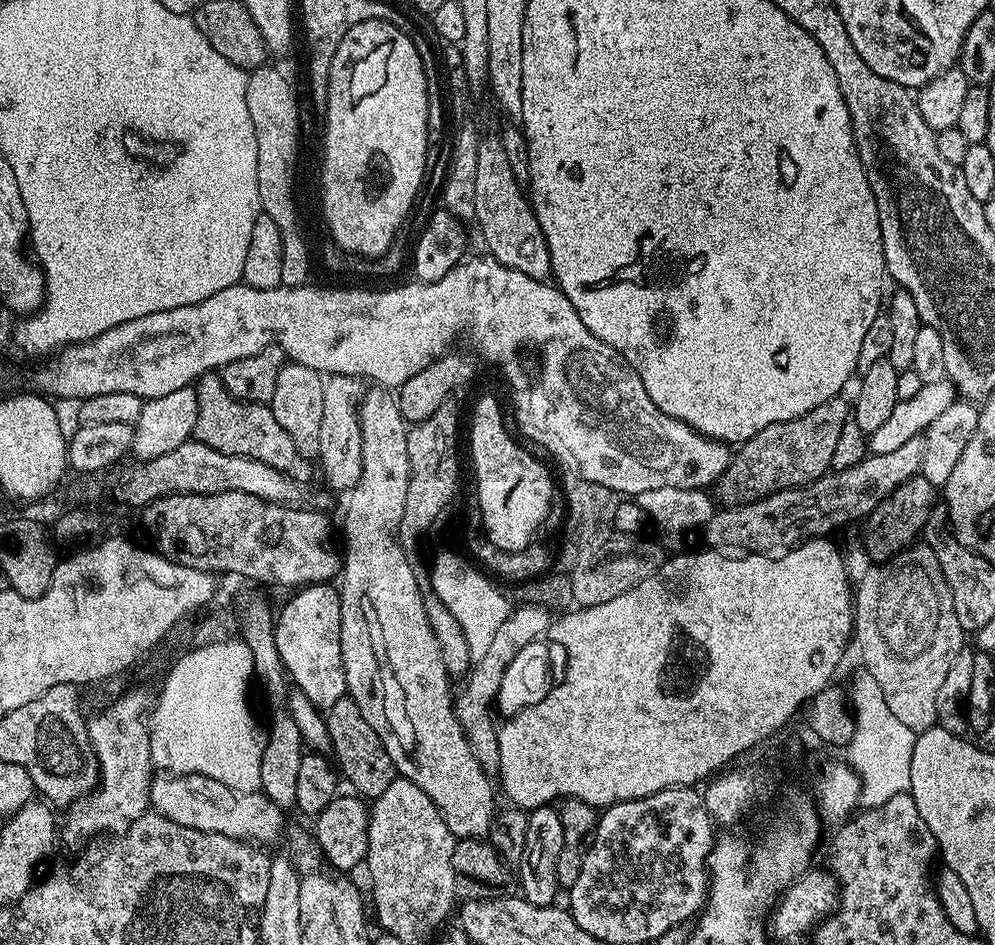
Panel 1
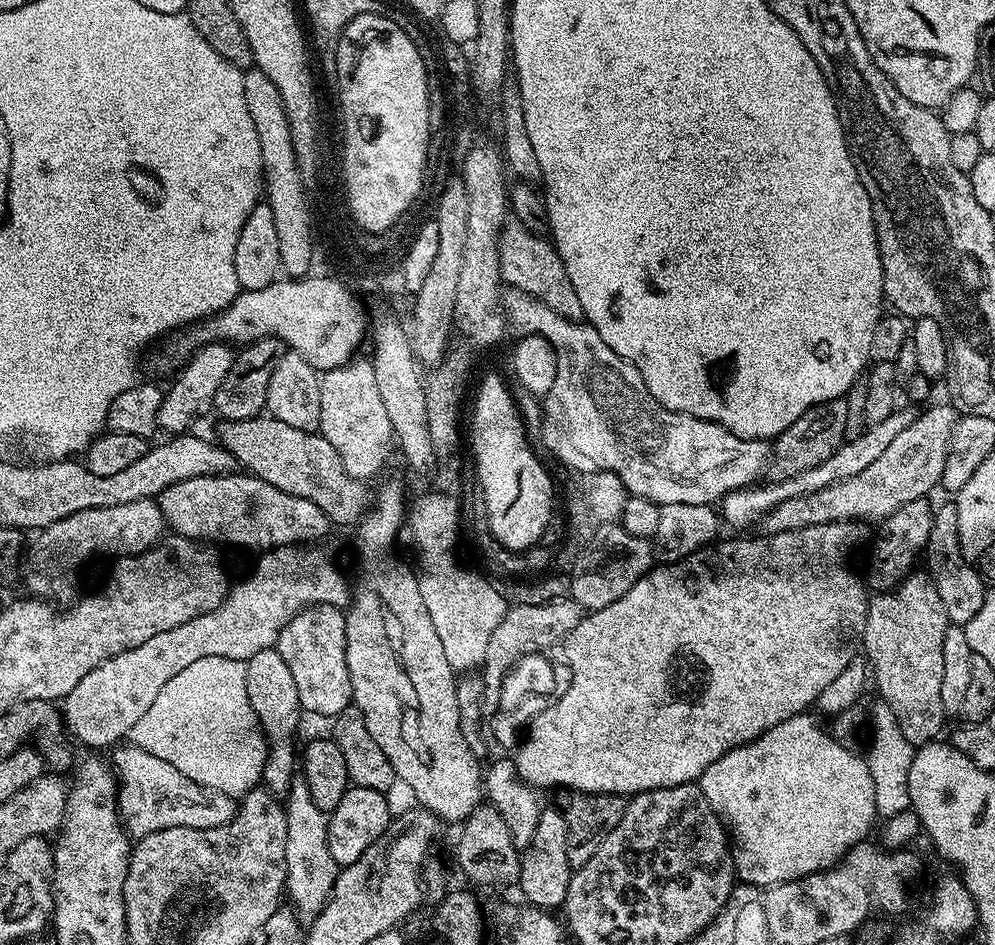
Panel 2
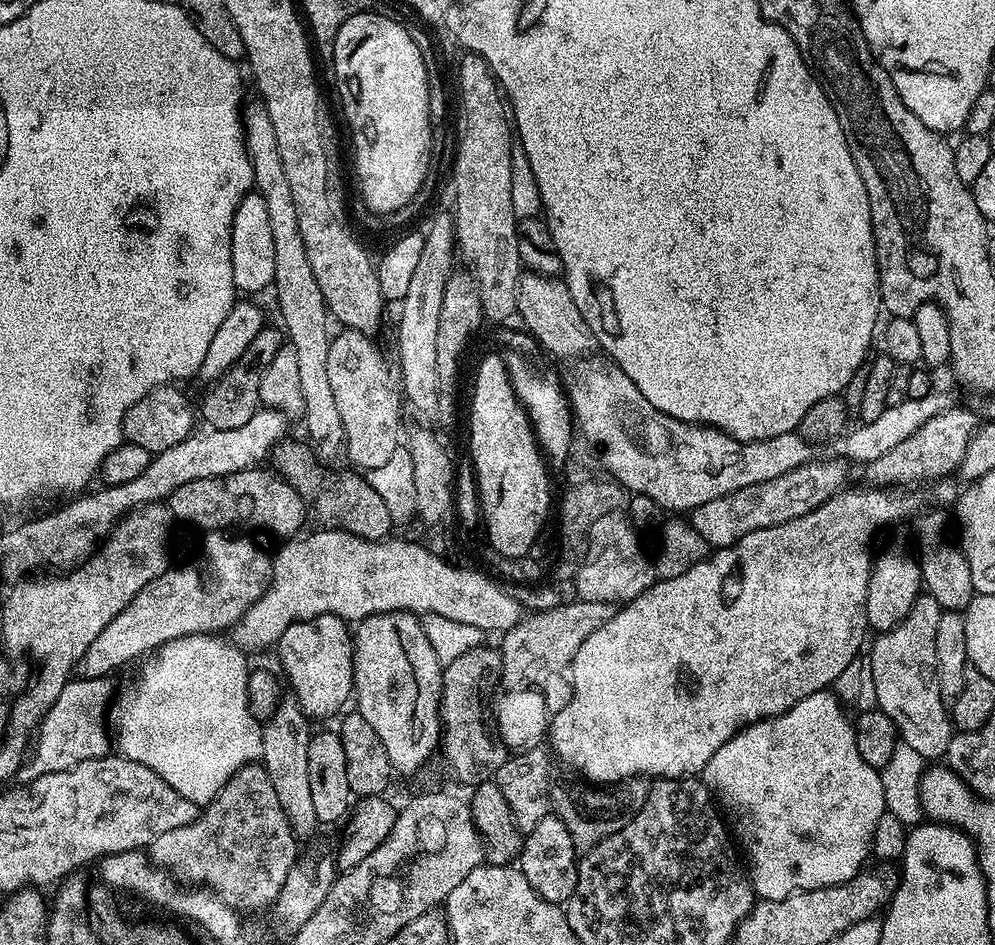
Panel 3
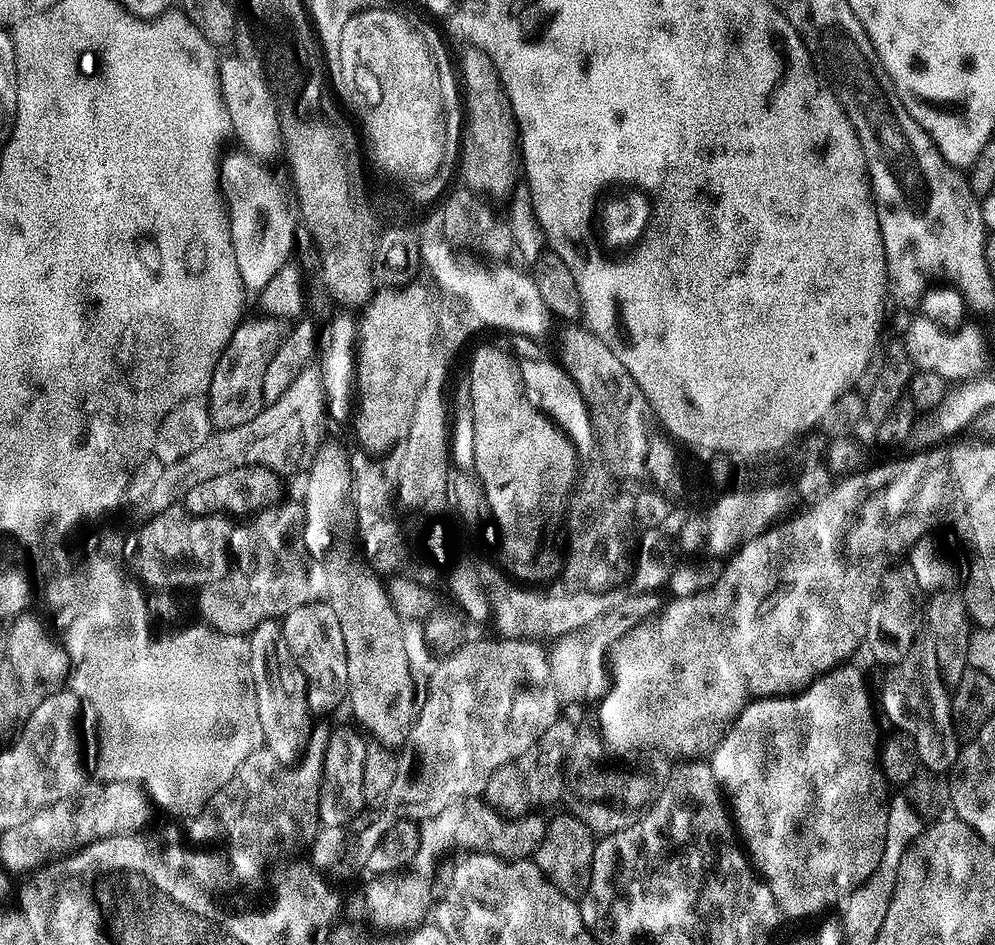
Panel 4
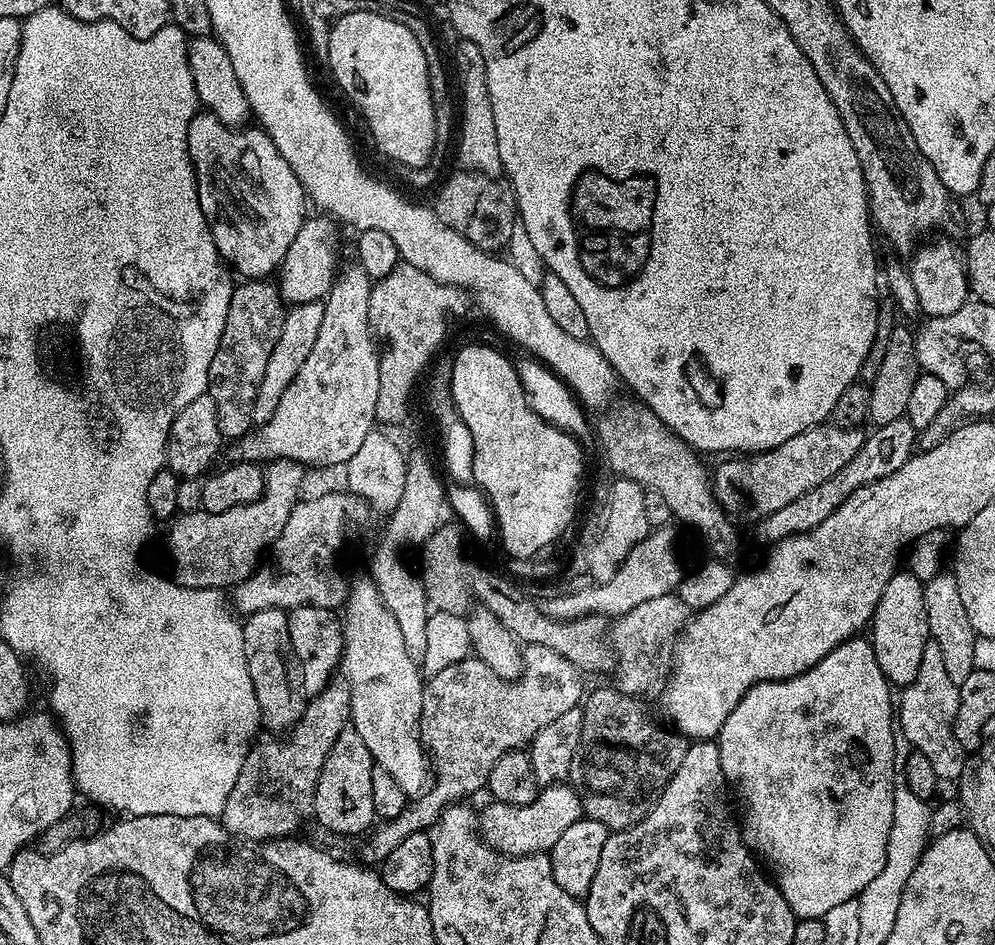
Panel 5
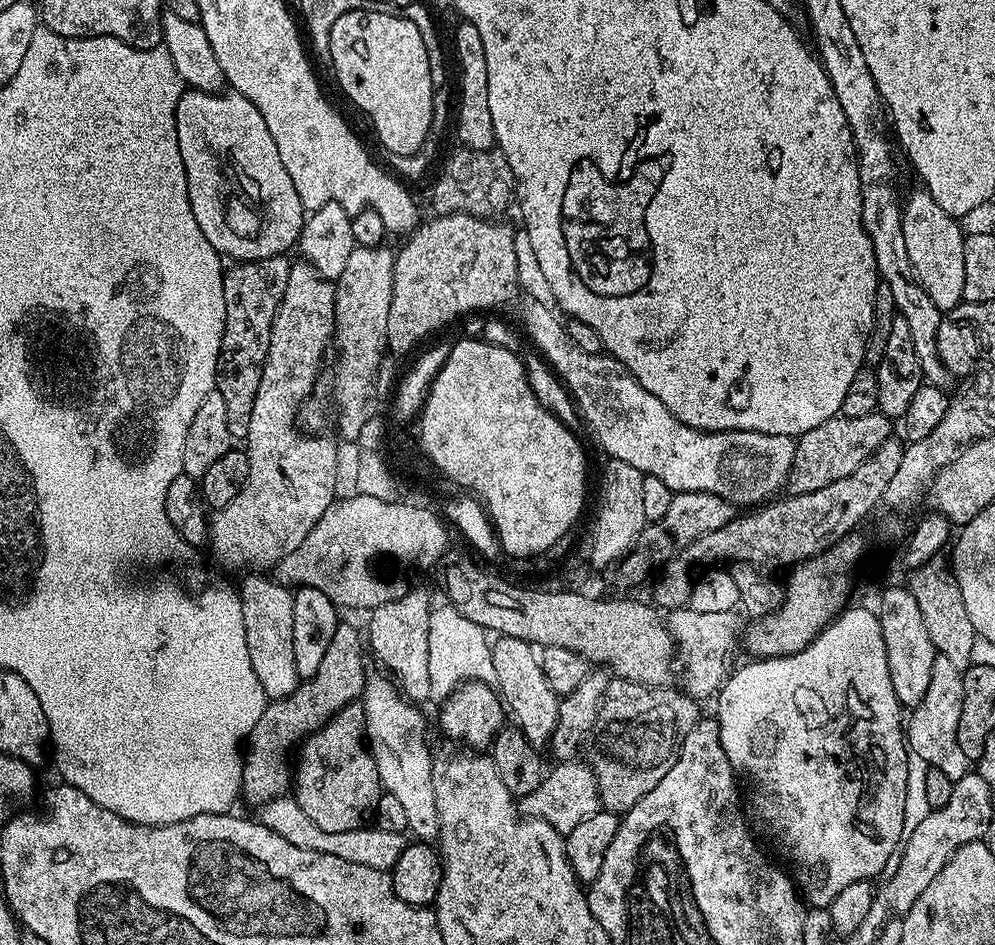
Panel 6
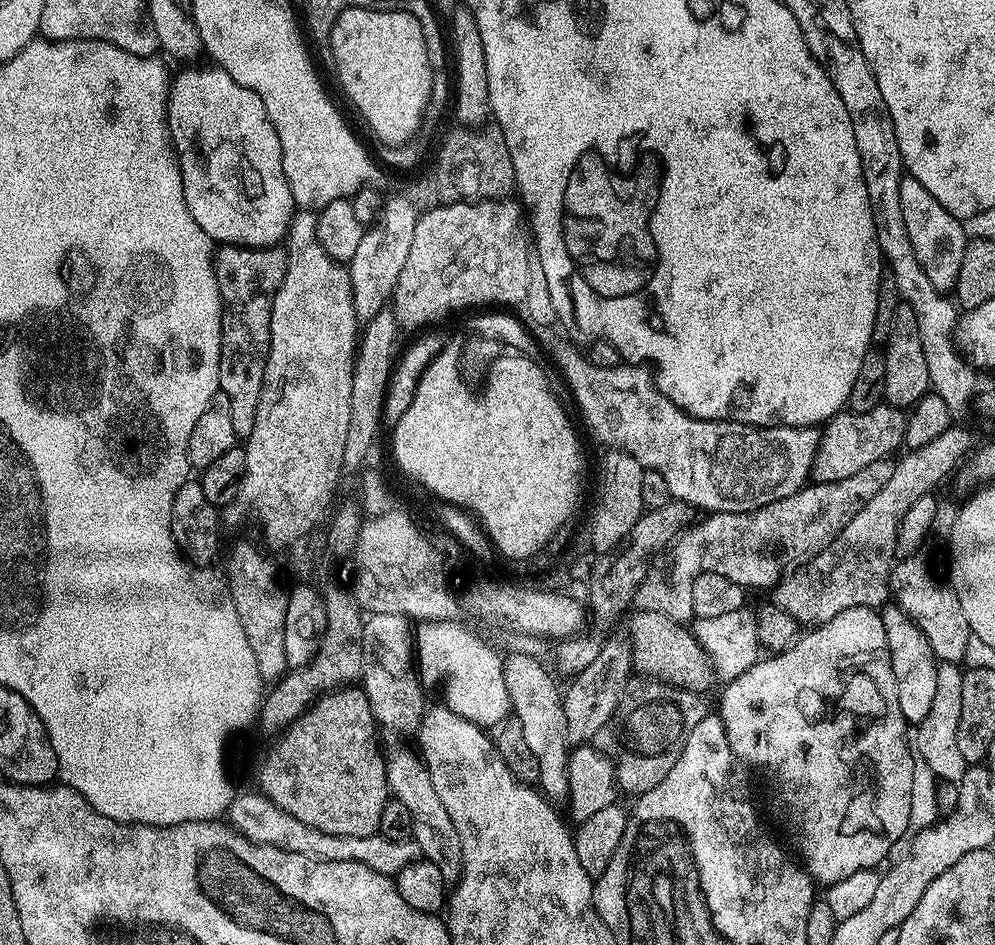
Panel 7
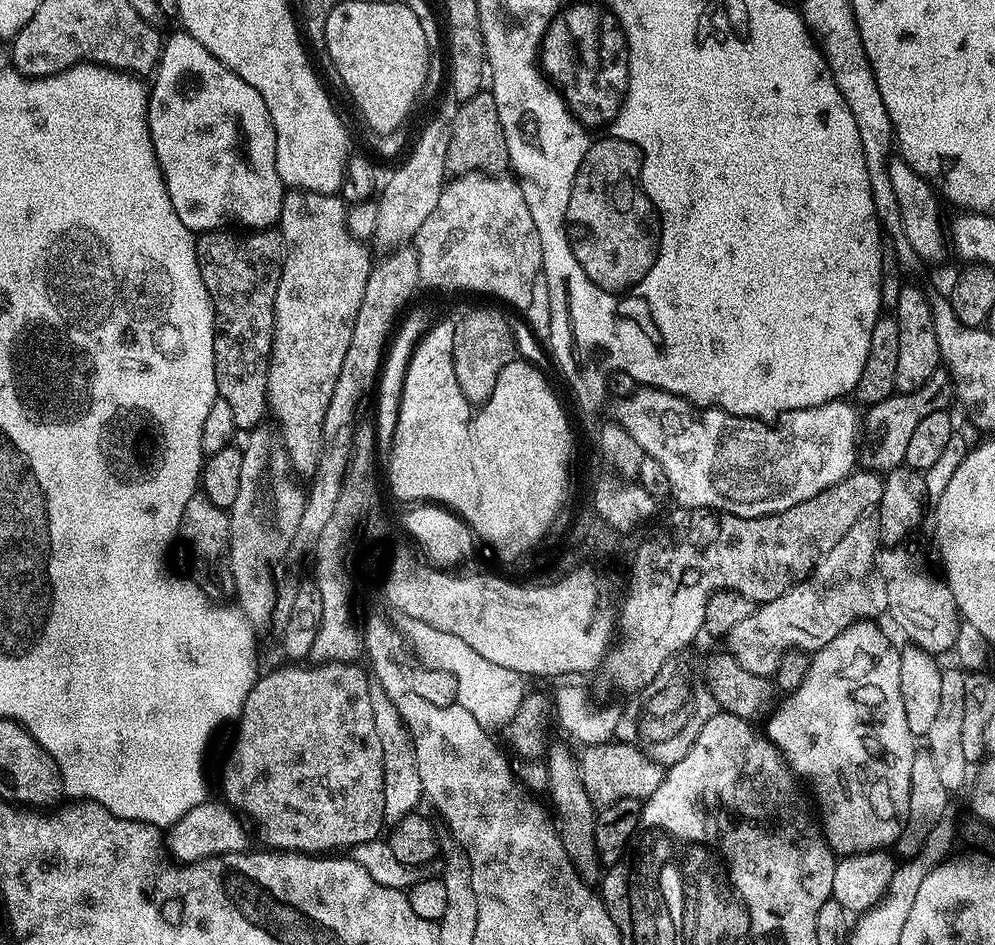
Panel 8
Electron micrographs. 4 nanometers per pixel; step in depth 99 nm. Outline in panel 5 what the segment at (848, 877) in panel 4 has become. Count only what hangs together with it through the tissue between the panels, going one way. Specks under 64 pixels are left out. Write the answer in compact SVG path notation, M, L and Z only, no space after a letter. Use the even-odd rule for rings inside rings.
M853 638L848 640L844 644L839 644L834 650L830 650L830 654L826 654L826 658L822 658L822 662L818 662L810 670L806 670L802 674L798 674L794 678L789 680L771 680L765 684L756 684L751 688L746 695L738 702L738 706L734 706L734 710L730 714L730 718L726 718L726 722L722 726L718 737L718 743L720 745L720 757L722 758L722 770L724 771L725 781L730 785L731 791L740 799L740 808L738 804L738 823L740 831L743 835L745 844L749 849L765 865L766 863L772 867L771 875L774 877L774 883L779 888L782 898L786 898L786 902L790 906L790 910L795 916L801 920L806 918L814 918L819 920L823 918L830 910L834 910L834 906L838 906L842 902L847 900L854 900L859 897L860 893L869 891L873 887L872 884L880 876L880 871L884 868L884 863L890 859L890 853L888 850L888 835L892 829L892 823L894 822L894 794L896 793L896 786L898 783L898 777L896 777L896 736L898 740L898 732L894 727L894 692L890 687L888 680L882 674L882 666L878 666L878 658L874 658L874 650L872 649L871 639L868 638Z

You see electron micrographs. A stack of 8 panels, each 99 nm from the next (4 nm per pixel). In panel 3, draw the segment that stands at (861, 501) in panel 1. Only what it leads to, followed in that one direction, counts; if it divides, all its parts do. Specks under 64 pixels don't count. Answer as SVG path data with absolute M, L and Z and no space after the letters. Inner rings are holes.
M953 406L942 414L934 414L934 418L920 426L906 442L900 442L882 458L871 460L866 466L867 483L872 486L916 486L912 484L951 477L959 469L962 454L966 454L966 446L970 446L978 427L977 413L969 408Z

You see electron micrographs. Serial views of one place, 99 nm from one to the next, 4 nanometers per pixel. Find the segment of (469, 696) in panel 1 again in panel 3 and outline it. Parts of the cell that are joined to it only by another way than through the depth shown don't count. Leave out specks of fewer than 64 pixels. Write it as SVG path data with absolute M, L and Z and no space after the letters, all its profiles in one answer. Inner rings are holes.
M577 598L572 604L562 604L556 609L533 611L519 620L509 632L503 633L498 651L501 656L502 675L499 687L504 690L519 685L520 676L528 686L542 686L545 693L565 691L566 676L576 652L609 620L614 611L613 605L602 602L586 602Z

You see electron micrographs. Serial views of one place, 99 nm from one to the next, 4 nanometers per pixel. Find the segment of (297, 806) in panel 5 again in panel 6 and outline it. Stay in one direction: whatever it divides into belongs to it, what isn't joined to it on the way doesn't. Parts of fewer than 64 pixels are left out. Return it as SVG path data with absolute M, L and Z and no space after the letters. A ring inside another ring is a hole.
M344 622L337 623L336 629L334 630L334 638L330 638L330 647L326 649L326 654L322 658L322 663L318 666L318 671L309 678L309 680L301 680L296 685L296 689L292 691L288 696L284 696L281 700L273 700L265 703L264 709L262 710L262 718L258 718L258 722L254 722L251 732L247 733L246 736L246 755L243 757L244 769L242 770L242 782L240 783L240 791L243 799L248 799L250 803L256 804L255 806L263 806L270 803L271 800L278 798L279 796L289 795L290 789L294 784L294 768L290 763L290 756L288 760L288 751L295 749L297 745L301 743L309 734L316 732L331 718L334 714L338 714L338 710L342 710L348 704L355 704L363 697L364 685L366 683L366 671L364 672L364 652L366 656L366 644L362 639L362 632L355 628L352 624L344 624Z

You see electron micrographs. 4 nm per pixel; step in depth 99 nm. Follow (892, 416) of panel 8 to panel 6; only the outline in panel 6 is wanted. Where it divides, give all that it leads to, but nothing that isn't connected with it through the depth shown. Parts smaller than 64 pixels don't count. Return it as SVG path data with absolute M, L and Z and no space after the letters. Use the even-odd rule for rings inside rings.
M877 410L862 414L862 418L837 414L822 422L822 426L814 426L814 430L796 440L796 457L788 475L787 491L797 496L810 490L822 490L822 486L838 482L838 478L846 478L846 474L854 474L854 470L866 462L871 452L890 439L893 435L892 424L889 417Z

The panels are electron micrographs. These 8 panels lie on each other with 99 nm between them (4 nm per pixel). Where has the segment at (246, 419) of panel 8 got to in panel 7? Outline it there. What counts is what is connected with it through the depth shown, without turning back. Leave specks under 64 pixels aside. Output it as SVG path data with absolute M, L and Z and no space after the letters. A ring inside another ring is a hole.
M220 244L212 257L220 295L220 391L230 398L237 438L246 438L254 430L270 350L272 303L282 286L287 261L288 249L284 246L243 248L241 244Z

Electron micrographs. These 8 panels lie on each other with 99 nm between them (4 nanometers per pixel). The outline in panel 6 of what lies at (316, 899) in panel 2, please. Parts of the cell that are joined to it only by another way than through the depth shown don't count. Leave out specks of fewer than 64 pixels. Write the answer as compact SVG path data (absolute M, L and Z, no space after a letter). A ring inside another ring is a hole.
M248 574L238 584L240 601L242 602L242 626L246 626L246 650L250 654L252 675L258 678L265 697L269 701L281 700L296 689L301 678L294 666L294 592L293 589L269 578L264 574Z

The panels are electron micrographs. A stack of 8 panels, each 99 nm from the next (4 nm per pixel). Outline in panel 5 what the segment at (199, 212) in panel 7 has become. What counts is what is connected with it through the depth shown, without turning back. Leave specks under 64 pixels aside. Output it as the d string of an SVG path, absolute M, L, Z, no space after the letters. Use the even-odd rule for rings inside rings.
M201 111L188 127L188 156L192 160L192 167L197 170L225 168L228 171L228 181L224 184L228 192L214 197L212 204L204 204L204 217L212 226L212 237L221 257L237 273L240 271L241 277L268 278L279 269L281 262L286 258L286 250L290 250L290 242L294 242L294 234L298 234L304 224L306 193L294 170L290 170L290 162L286 162L286 158L278 154L278 146L274 146L264 129L259 126L250 127L232 127L221 122L210 111Z

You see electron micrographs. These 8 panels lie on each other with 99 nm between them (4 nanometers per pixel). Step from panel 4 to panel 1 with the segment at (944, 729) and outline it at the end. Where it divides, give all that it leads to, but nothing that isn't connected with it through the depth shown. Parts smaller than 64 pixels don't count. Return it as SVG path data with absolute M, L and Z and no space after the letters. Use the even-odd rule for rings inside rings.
M917 542L911 548L905 548L903 552L899 552L893 560L886 560L872 566L872 569L865 574L854 588L854 644L860 647L860 656L862 659L862 667L874 676L875 691L878 693L879 699L890 708L890 713L898 718L904 726L908 726L910 730L919 734L925 732L927 728L933 727L937 723L936 718L936 699L938 698L938 689L942 687L942 682L946 678L946 674L950 671L950 662L954 662L954 658L959 652L965 651L966 633L962 630L962 626L958 626L958 618L954 614L954 598L950 598L950 586L946 586L946 578L942 574L942 566L938 566L938 558L934 558L934 550L930 550L930 546L923 542Z

